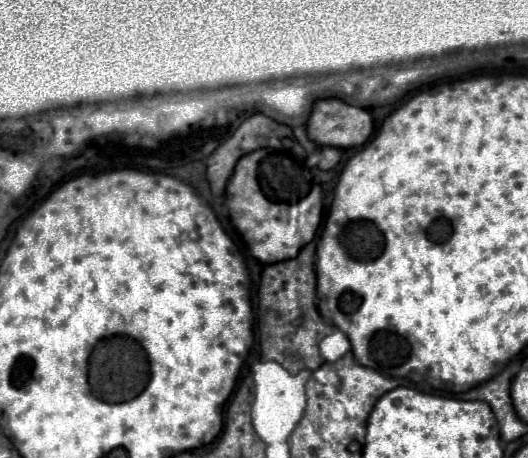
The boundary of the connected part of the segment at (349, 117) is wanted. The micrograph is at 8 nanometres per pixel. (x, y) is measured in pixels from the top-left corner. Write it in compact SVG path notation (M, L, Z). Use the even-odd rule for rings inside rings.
M338 98L318 100L308 120L308 136L318 146L362 146L372 134L372 116Z

